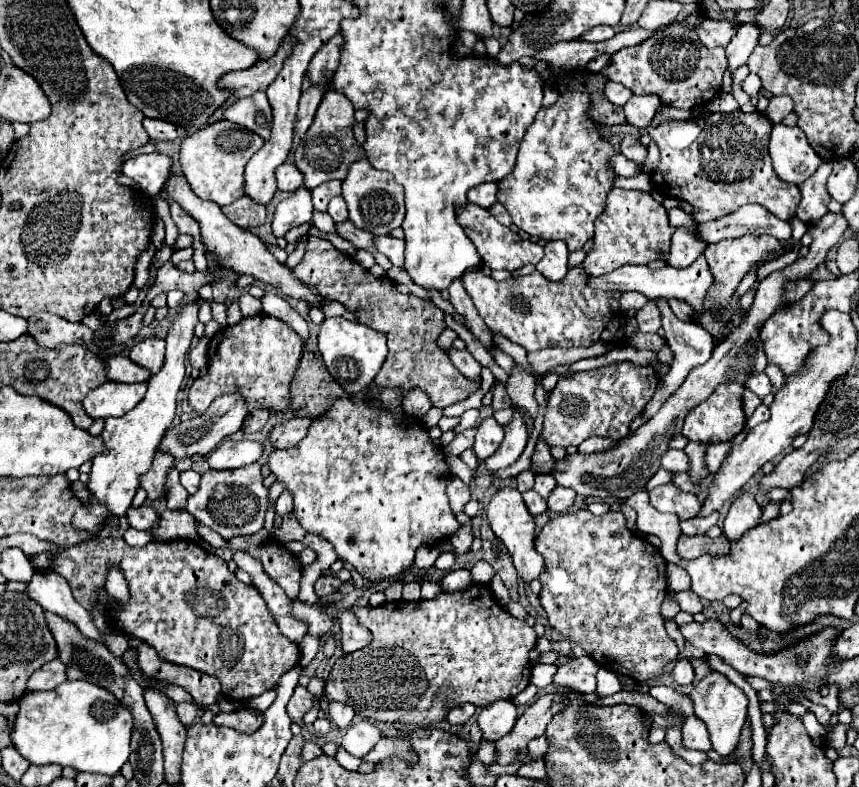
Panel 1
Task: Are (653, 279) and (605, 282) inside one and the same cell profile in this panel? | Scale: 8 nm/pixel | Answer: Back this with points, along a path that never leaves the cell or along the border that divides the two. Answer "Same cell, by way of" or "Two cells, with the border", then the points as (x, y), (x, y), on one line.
Same cell, by way of (607, 280)

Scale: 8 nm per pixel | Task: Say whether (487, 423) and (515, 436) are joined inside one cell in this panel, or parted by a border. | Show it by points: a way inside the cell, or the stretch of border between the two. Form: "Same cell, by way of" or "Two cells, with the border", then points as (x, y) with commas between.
Two cells, with the border (481, 463), (486, 458), (488, 458), (488, 456), (494, 454), (494, 452), (498, 450), (499, 445), (502, 444), (502, 442), (504, 441), (504, 426)

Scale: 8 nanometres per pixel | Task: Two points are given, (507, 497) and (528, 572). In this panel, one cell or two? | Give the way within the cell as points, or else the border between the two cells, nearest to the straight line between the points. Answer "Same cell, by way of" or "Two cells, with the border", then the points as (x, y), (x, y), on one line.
Same cell, by way of (512, 529), (527, 561)

